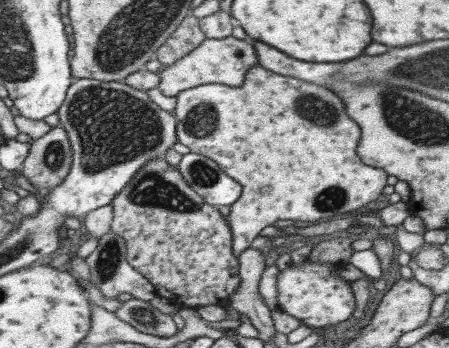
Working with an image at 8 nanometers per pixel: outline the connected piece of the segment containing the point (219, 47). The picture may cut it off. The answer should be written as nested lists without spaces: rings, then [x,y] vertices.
[[[227,36],[223,39],[205,38],[195,49],[180,57],[157,75],[159,83],[157,89],[166,97],[176,97],[180,91],[197,85],[221,83],[229,87],[239,87],[243,83],[244,75],[250,67],[258,64],[258,59],[248,38],[237,39]]]

